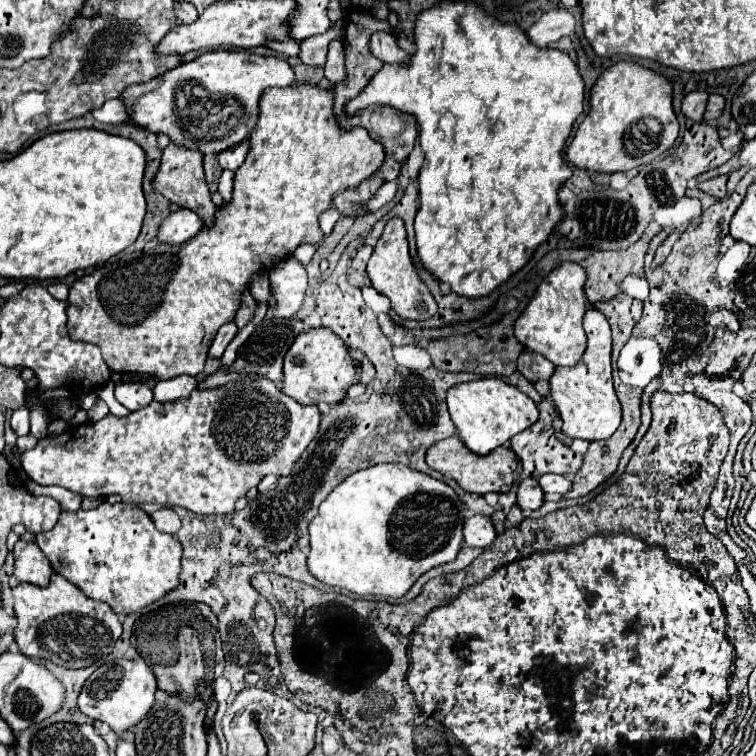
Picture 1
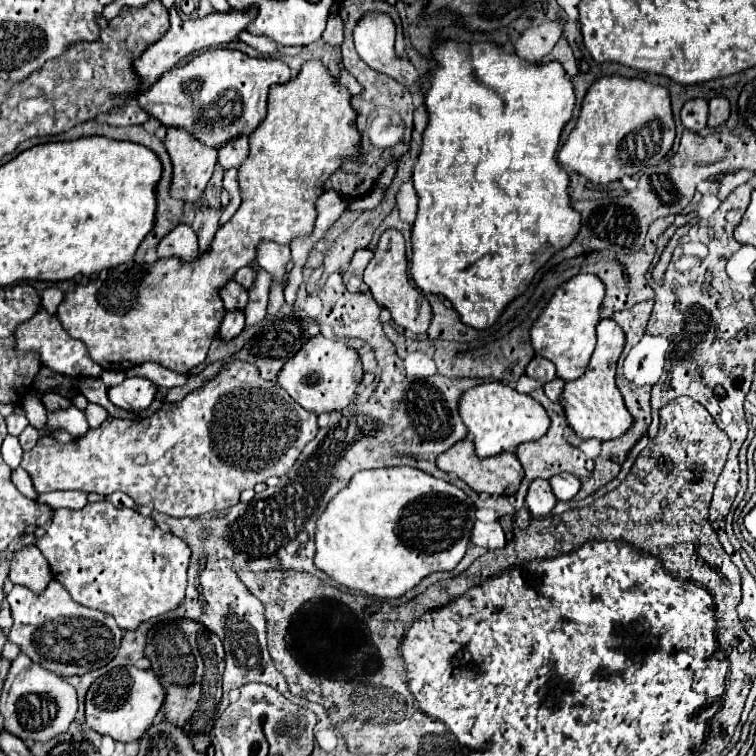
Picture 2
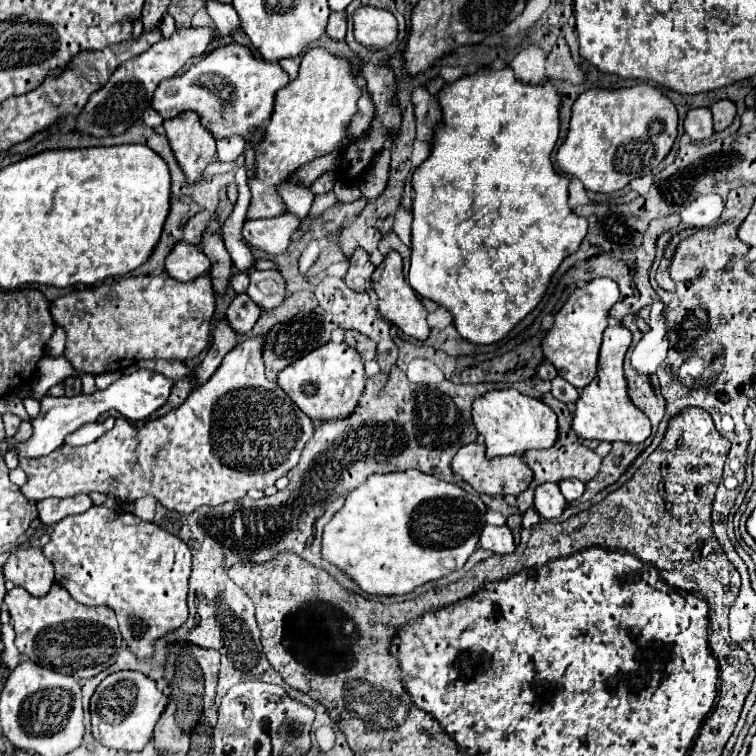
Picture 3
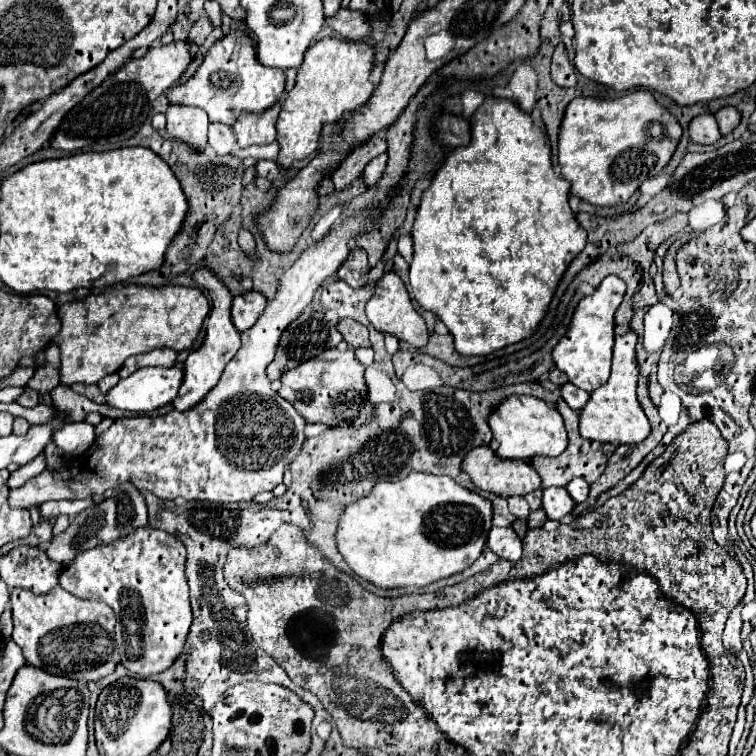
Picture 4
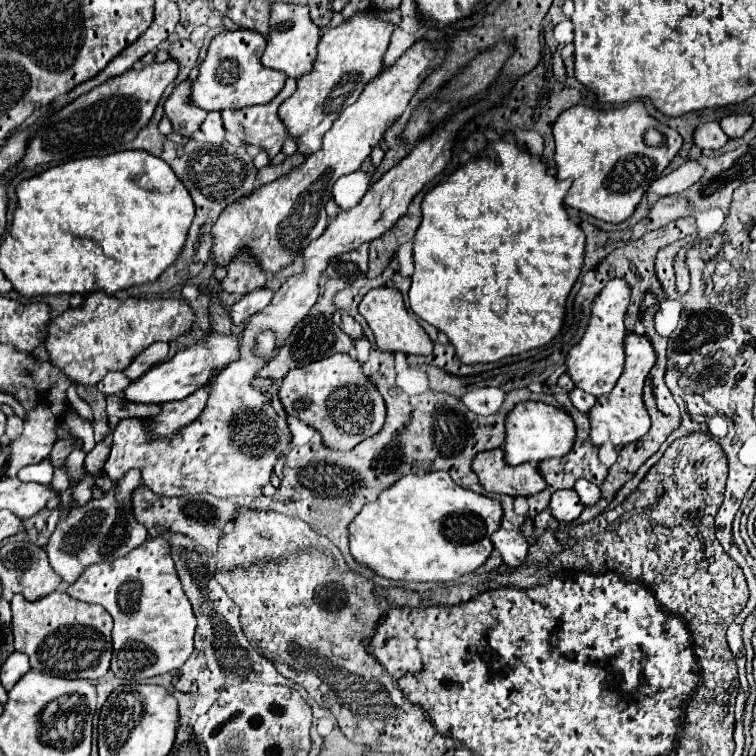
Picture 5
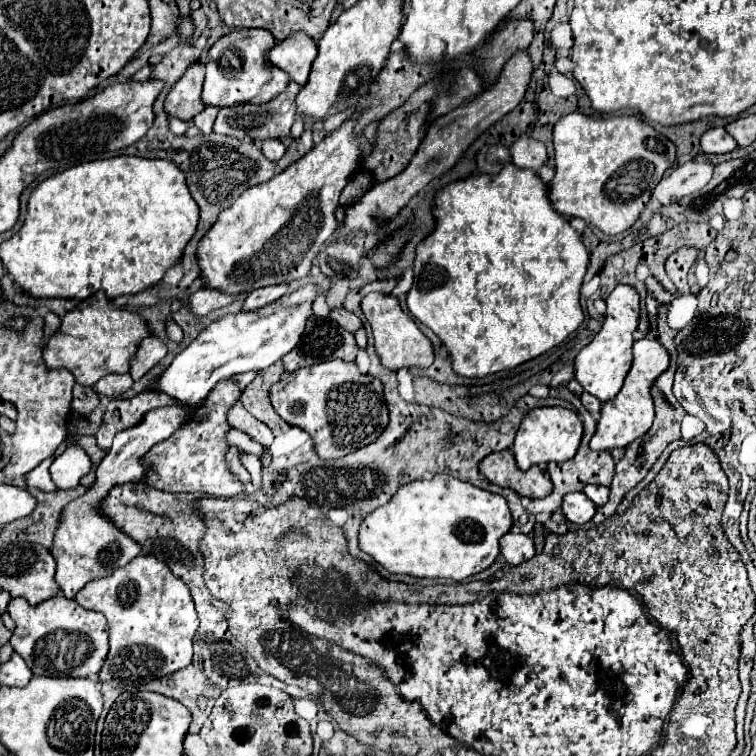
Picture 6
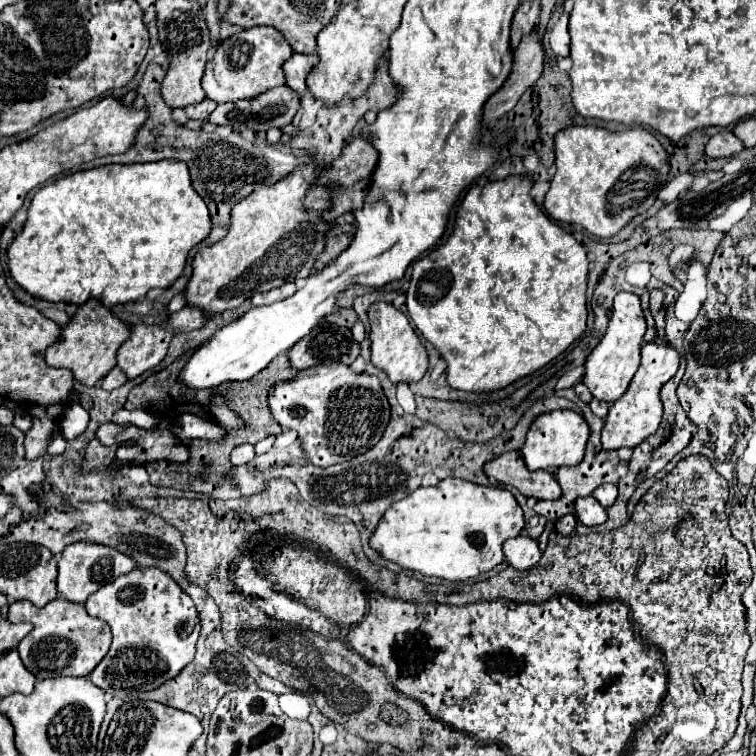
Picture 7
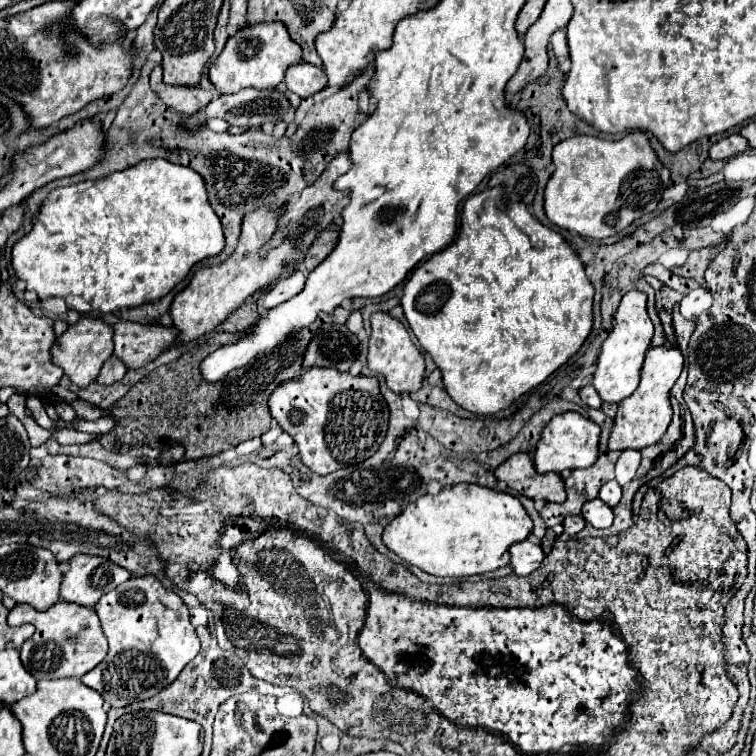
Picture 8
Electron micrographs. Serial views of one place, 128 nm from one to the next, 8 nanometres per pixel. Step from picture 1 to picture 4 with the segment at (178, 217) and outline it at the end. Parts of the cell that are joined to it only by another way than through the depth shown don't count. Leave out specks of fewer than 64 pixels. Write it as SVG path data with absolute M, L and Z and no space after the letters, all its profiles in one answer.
M204 266L204 268L198 268L194 270L192 274L194 282L200 284L202 288L208 288L210 292L210 298L212 298L212 310L210 310L210 316L206 318L206 338L204 338L204 344L200 350L192 352L186 362L184 362L184 368L186 368L186 376L182 380L182 388L180 388L180 394L174 398L174 408L176 410L186 410L186 408L192 408L194 404L198 404L208 392L210 388L214 388L222 376L222 370L224 366L234 358L236 350L240 348L240 334L236 330L236 326L232 324L230 320L230 306L232 306L232 294L228 292L228 288Z

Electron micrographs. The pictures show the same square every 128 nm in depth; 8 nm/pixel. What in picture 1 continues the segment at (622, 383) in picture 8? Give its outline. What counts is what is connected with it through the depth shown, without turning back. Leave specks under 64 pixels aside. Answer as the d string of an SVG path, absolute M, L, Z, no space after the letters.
M560 262L538 284L536 294L514 322L514 336L522 346L548 358L554 366L574 366L586 350L586 332L582 328L582 316L586 312L584 296L586 272L576 262Z

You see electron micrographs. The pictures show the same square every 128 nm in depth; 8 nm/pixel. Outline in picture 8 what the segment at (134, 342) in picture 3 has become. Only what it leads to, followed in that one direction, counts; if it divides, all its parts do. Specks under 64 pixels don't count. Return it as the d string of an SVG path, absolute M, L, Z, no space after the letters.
M82 316L76 324L68 326L68 330L56 338L54 346L52 346L52 362L58 364L64 374L80 388L86 388L90 382L96 380L102 364L112 356L112 342L114 330L110 324L102 322L100 318L92 318L92 316Z

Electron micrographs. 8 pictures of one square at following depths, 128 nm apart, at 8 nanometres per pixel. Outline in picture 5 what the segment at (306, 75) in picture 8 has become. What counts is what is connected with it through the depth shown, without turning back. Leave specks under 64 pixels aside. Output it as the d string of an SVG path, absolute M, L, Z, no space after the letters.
M278 2L270 8L270 32L266 36L268 44L262 54L262 64L272 70L280 70L286 76L300 78L312 68L316 46L320 40L320 28L310 20L310 10L304 4L286 4Z

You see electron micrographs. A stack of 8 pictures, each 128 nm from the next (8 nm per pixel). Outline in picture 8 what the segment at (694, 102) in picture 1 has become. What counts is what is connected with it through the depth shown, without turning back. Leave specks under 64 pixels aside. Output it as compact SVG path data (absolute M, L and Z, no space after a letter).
M732 134L732 136L726 136L726 138L718 140L716 144L712 144L710 158L712 160L728 160L746 150L748 150L748 140L742 138L740 134Z

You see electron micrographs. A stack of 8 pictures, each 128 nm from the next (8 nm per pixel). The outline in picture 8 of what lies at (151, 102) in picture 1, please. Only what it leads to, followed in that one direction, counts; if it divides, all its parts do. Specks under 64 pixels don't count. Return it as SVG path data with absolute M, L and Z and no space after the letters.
M262 22L238 30L228 38L220 56L210 64L208 78L220 94L234 94L242 88L276 88L284 82L288 66L302 62L302 48L290 38L282 22Z

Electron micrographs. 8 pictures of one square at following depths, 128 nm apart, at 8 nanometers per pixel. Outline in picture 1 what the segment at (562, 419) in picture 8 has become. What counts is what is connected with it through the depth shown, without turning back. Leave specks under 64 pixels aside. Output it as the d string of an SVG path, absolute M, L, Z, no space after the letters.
M480 378L456 384L446 392L446 404L456 426L456 436L476 454L492 452L538 420L536 404L502 378Z

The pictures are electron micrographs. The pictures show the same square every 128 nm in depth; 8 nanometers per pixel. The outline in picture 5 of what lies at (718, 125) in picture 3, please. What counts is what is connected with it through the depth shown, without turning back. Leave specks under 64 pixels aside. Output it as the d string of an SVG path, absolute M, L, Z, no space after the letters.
M750 114L726 116L726 118L720 120L720 126L722 126L722 130L726 132L728 138L738 138L752 126L752 116Z

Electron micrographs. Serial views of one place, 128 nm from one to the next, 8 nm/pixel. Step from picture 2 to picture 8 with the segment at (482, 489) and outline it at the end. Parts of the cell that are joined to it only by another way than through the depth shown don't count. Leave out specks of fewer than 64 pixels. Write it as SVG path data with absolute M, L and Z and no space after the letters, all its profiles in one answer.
M518 452L504 460L496 470L494 476L498 480L504 480L512 490L516 490L522 496L528 498L540 498L546 502L564 502L566 490L560 474L548 472L538 474L532 458L526 452Z

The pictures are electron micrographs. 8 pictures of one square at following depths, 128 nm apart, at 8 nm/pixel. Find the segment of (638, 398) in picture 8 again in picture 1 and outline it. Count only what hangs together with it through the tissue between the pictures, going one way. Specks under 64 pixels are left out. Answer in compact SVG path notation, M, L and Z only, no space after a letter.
M590 308L584 316L584 332L588 338L586 352L574 368L556 368L550 376L550 398L562 418L562 432L570 438L584 440L602 440L616 432L622 418L622 408L612 388L612 368L610 368L610 350L612 350L612 332L606 316Z

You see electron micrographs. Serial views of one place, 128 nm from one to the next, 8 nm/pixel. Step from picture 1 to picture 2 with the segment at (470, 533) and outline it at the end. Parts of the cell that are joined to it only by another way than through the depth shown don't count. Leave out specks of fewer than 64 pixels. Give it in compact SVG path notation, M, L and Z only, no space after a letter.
M476 520L470 540L476 546L482 546L486 550L496 550L496 548L504 548L506 546L506 536L504 536L504 530L502 530L502 526L498 522L484 524L484 522Z

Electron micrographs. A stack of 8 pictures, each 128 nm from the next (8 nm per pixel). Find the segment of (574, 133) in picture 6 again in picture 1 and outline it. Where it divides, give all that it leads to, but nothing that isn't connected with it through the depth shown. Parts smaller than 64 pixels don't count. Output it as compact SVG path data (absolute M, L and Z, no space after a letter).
M630 60L606 68L590 92L590 114L566 148L566 158L594 172L626 172L650 164L670 150L678 138L678 118L672 108L672 84L662 74Z

